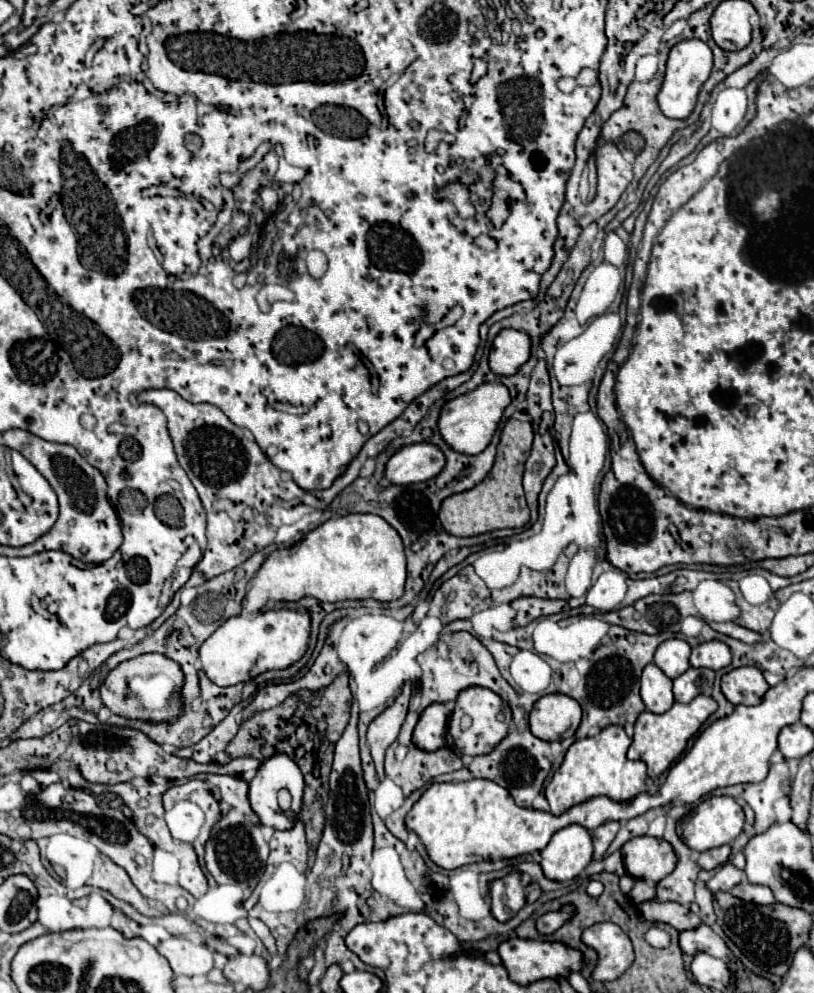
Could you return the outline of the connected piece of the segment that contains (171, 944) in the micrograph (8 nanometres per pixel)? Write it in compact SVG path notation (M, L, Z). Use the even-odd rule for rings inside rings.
M172 936L158 946L158 952L170 962L174 974L204 976L214 966L214 952L206 946L194 944L182 936Z

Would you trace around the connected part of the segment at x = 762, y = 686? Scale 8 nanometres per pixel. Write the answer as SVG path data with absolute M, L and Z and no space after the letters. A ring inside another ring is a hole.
M742 666L722 676L722 694L732 706L760 704L768 684L756 666Z

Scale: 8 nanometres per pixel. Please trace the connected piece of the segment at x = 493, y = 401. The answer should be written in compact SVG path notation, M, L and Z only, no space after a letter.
M498 382L480 384L476 390L462 394L444 404L440 412L440 420L438 420L440 434L456 452L478 454L490 444L508 404L510 404L510 392L504 384L498 384Z

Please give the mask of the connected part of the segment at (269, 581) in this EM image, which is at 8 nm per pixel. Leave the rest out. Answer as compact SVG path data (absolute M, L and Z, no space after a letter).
M348 514L324 522L292 548L272 552L250 582L244 612L256 614L270 598L286 602L296 602L304 596L314 596L322 602L368 598L392 602L402 596L404 582L406 556L398 532L376 514Z

